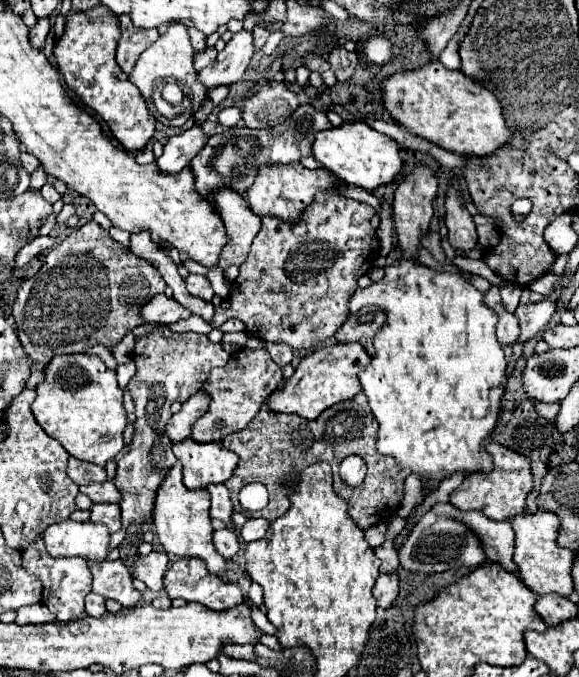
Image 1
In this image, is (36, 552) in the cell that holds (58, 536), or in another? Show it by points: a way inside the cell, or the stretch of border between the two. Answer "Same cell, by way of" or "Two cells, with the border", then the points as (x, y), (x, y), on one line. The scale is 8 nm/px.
Two cells, with the border (43, 535), (46, 550), (48, 551), (48, 554), (52, 556), (52, 558), (80, 557), (84, 560), (87, 560), (88, 563)

